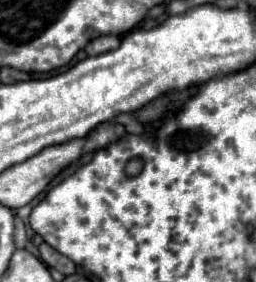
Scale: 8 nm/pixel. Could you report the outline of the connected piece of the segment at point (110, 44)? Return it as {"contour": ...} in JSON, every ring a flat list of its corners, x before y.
{"contour":[[105,35,105,37,93,39,93,41,85,47,85,51,87,51,87,55,101,55,101,53,107,53,107,51,117,49,119,43,121,43,119,37,115,37,115,35]]}

